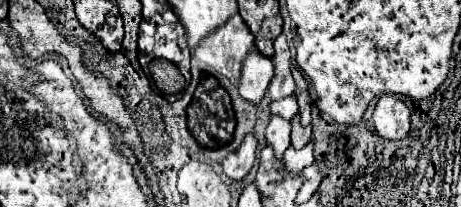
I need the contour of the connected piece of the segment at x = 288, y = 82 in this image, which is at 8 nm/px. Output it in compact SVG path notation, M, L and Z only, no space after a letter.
M280 34L274 40L274 50L276 50L276 54L272 56L274 80L270 82L270 88L266 90L266 94L272 100L280 100L280 98L292 96L294 88L296 88L294 86L294 78L290 74L290 48L288 48L288 42L286 42L284 34Z

